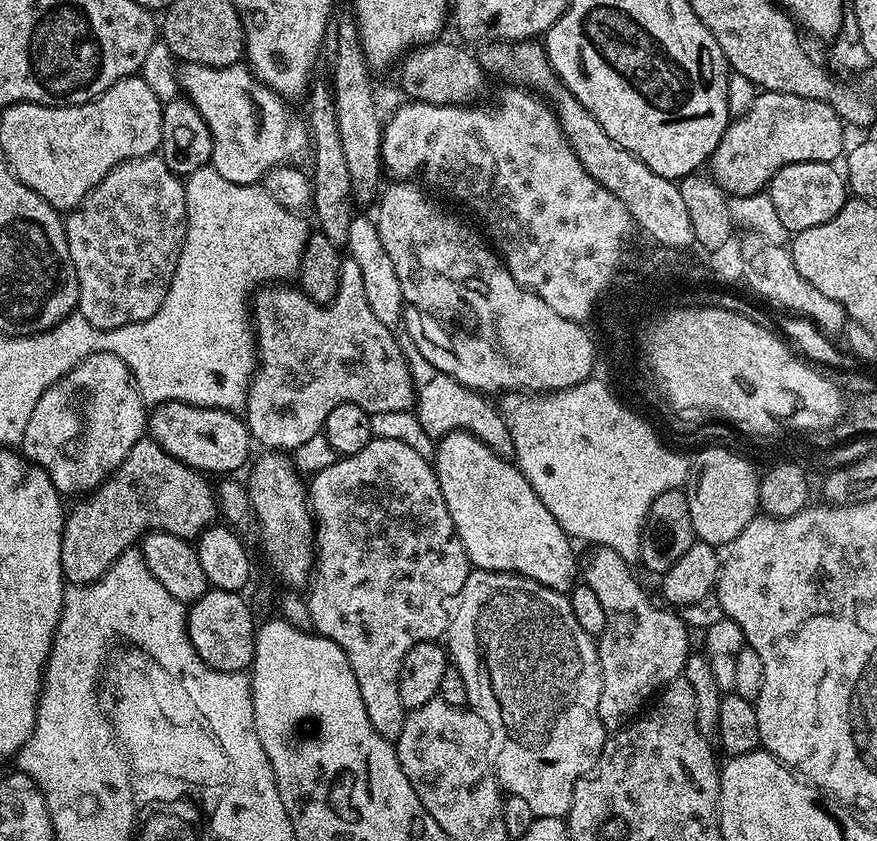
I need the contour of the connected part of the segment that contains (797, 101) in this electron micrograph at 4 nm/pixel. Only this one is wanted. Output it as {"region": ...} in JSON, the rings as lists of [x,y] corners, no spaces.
{"region":[[[761,91],[752,105],[745,112],[737,115],[722,134],[722,142],[718,142],[710,161],[710,175],[725,192],[732,196],[754,195],[767,189],[774,174],[778,174],[782,166],[790,166],[794,162],[831,164],[839,161],[839,156],[841,159],[846,152],[844,127],[846,124],[840,113],[825,100],[798,98],[798,94]]]}

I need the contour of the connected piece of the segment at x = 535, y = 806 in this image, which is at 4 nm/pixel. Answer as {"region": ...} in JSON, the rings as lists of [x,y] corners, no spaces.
{"region":[[[469,571],[448,621],[447,640],[446,651],[451,663],[462,674],[462,682],[466,682],[467,707],[471,708],[473,712],[477,712],[490,730],[488,759],[491,775],[496,777],[497,784],[507,795],[517,796],[525,800],[530,805],[530,810],[534,810],[537,817],[567,817],[572,805],[574,786],[578,780],[585,779],[595,769],[596,763],[600,761],[600,751],[604,749],[606,739],[606,729],[598,714],[598,702],[604,681],[600,676],[598,644],[593,637],[586,634],[586,630],[582,630],[582,626],[578,626],[578,618],[574,618],[574,610],[570,610],[567,595],[563,592],[550,590],[546,586],[534,582],[529,576],[515,576],[513,572]]]}

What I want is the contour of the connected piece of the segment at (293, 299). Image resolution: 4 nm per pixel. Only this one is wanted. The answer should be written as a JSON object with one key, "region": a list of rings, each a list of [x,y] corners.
{"region":[[[343,257],[340,261],[338,290],[329,304],[315,303],[299,287],[273,282],[269,285],[261,285],[253,293],[250,300],[250,318],[257,349],[257,367],[253,373],[248,391],[252,393],[252,396],[276,396],[276,404],[288,404],[288,428],[308,428],[308,437],[312,438],[312,436],[323,431],[328,414],[342,403],[358,405],[370,415],[374,413],[405,412],[415,405],[416,391],[413,388],[413,378],[405,356],[401,353],[400,341],[395,331],[383,325],[370,309],[366,299],[366,290],[363,289],[362,270],[359,269],[358,262],[354,262],[351,257]]]}

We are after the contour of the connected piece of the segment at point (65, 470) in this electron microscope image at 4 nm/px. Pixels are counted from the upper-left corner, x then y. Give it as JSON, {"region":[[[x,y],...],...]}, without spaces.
{"region":[[[95,352],[38,398],[38,406],[26,422],[22,452],[33,465],[44,469],[57,492],[79,497],[99,488],[137,442],[145,439],[148,418],[126,362],[109,352]]]}

